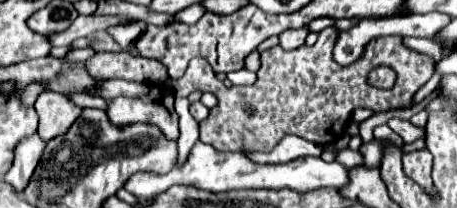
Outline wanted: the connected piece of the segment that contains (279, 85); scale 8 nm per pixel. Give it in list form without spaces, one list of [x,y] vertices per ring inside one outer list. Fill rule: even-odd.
[[[327,27],[319,33],[319,41],[313,47],[303,45],[299,49],[285,51],[281,45],[275,45],[265,49],[261,53],[257,81],[249,87],[223,85],[215,79],[211,65],[201,57],[191,59],[185,75],[169,79],[167,85],[175,97],[188,97],[194,91],[213,93],[217,97],[217,105],[209,109],[209,117],[199,121],[199,139],[203,143],[209,143],[219,151],[269,153],[285,135],[299,135],[311,143],[331,143],[341,135],[357,107],[365,107],[375,113],[399,107],[407,103],[435,71],[435,59],[407,49],[401,45],[401,37],[371,39],[363,55],[351,63],[351,67],[339,67],[333,59],[333,47],[339,33],[341,31],[337,27]],[[379,65],[387,65],[397,73],[393,89],[377,89],[367,83],[367,75]]]

